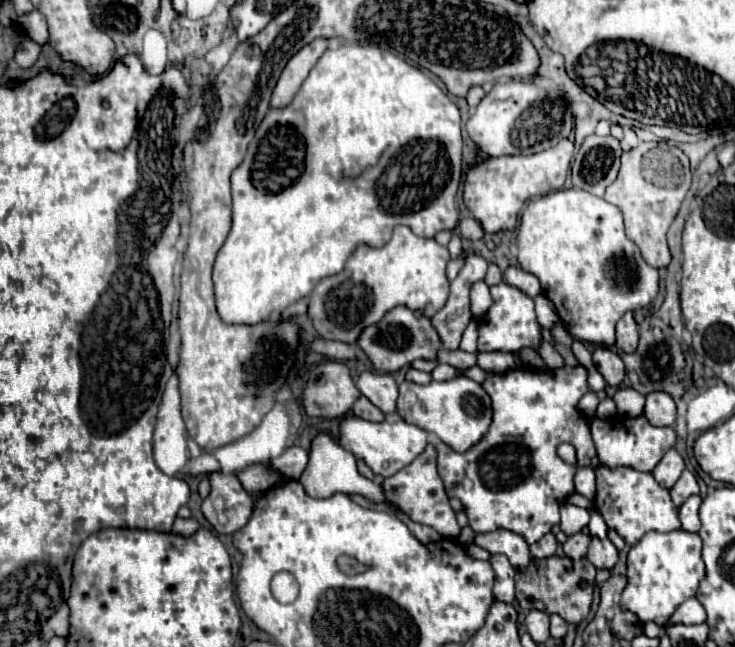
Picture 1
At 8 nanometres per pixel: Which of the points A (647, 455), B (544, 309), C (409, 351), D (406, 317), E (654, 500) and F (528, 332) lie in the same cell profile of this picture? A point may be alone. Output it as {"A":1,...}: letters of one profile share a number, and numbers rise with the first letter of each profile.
{"A":1,"B":2,"C":3,"D":3,"E":4,"F":5}

